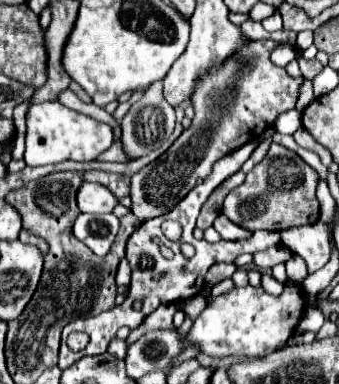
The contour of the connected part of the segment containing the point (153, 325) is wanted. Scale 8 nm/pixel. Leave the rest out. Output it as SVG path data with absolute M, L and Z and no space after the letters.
M160 305L152 315L148 315L144 319L144 323L140 327L136 327L134 331L130 331L128 339L126 339L126 345L132 345L134 341L138 341L144 333L148 331L154 331L154 329L174 329L174 323L172 323L172 317L176 313L176 305Z

